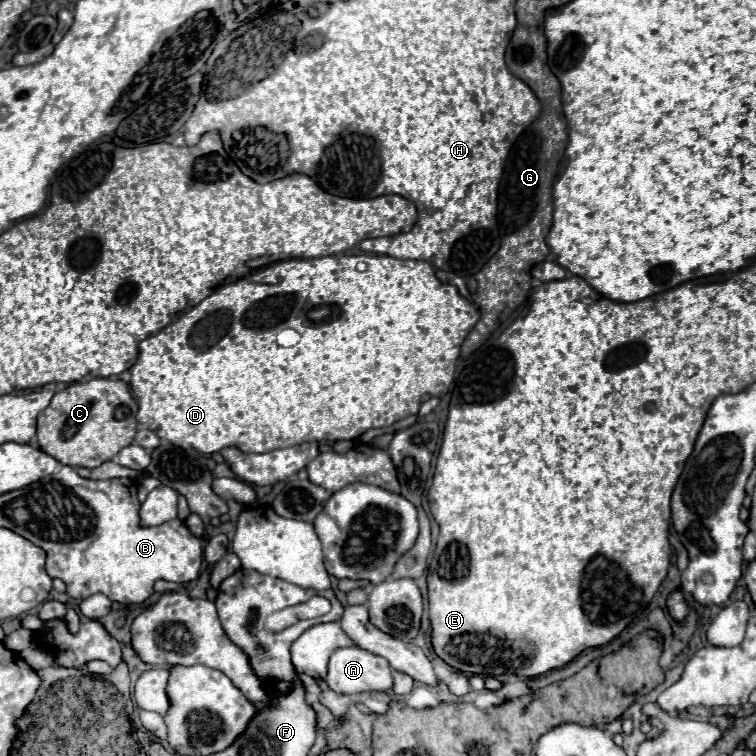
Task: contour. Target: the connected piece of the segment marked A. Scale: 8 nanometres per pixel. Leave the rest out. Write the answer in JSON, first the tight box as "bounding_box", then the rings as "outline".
{"bounding_box":[324,646,392,694],"outline":[[[350,646],[332,652],[328,676],[324,680],[328,688],[338,694],[360,694],[370,690],[386,692],[392,688],[392,668],[382,656]]]}

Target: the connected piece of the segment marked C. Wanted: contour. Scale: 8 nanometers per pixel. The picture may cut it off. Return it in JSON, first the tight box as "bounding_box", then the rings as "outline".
{"bounding_box":[38,378,138,468],"outline":[[[94,378],[90,382],[74,382],[68,388],[54,394],[50,406],[40,412],[38,416],[38,446],[46,454],[54,456],[58,462],[66,466],[82,466],[82,468],[96,468],[104,462],[112,460],[122,448],[134,442],[138,422],[136,422],[138,404],[130,394],[130,388],[120,378]]]}

